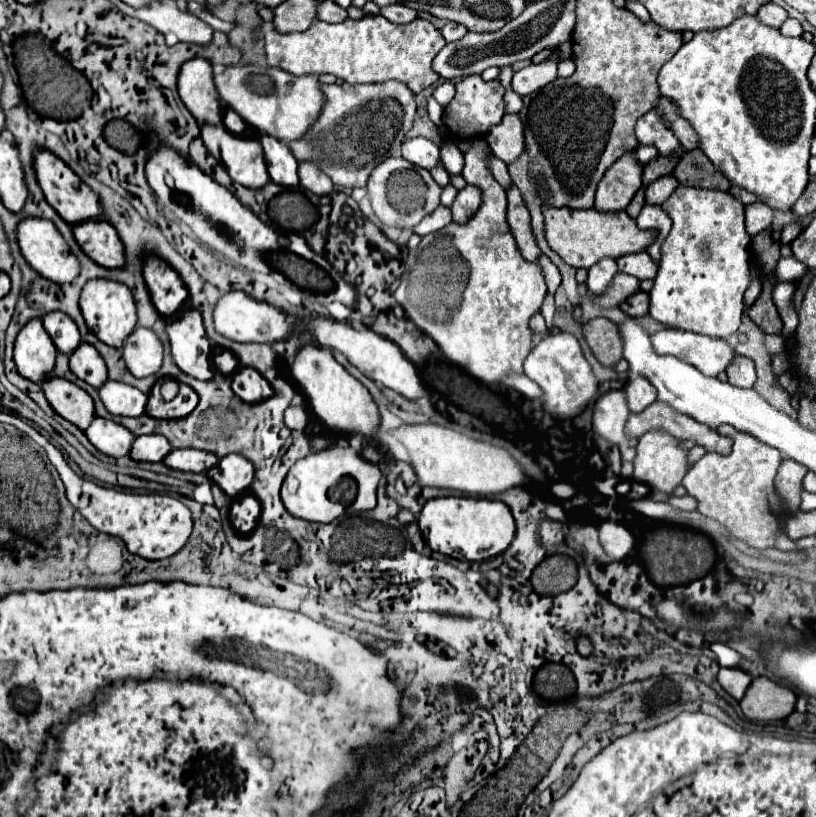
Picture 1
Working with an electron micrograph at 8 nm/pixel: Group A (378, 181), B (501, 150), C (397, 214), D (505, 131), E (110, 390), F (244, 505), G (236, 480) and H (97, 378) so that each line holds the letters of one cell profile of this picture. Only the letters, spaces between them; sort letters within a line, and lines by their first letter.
A C
B D
E
F
G
H

